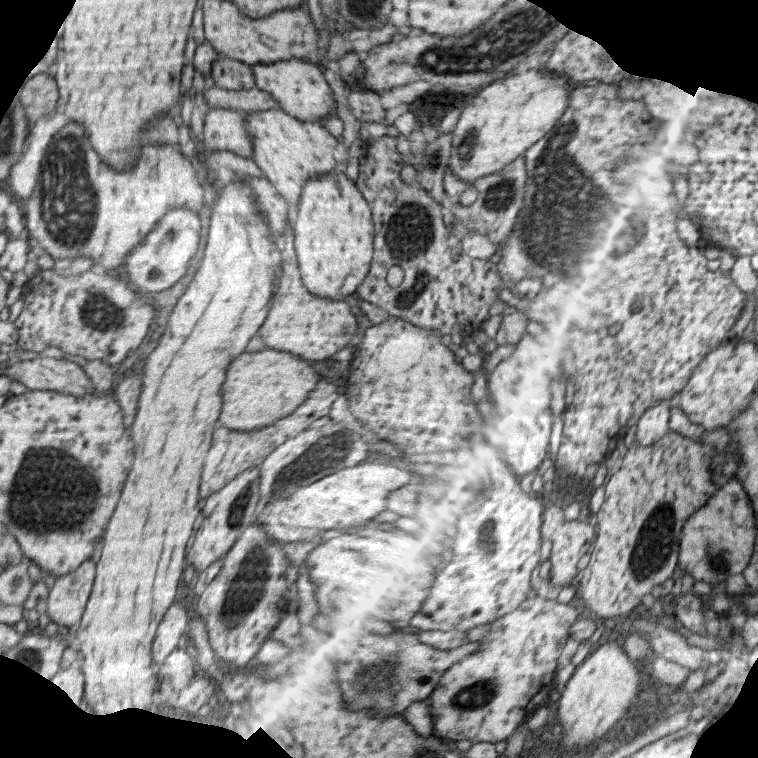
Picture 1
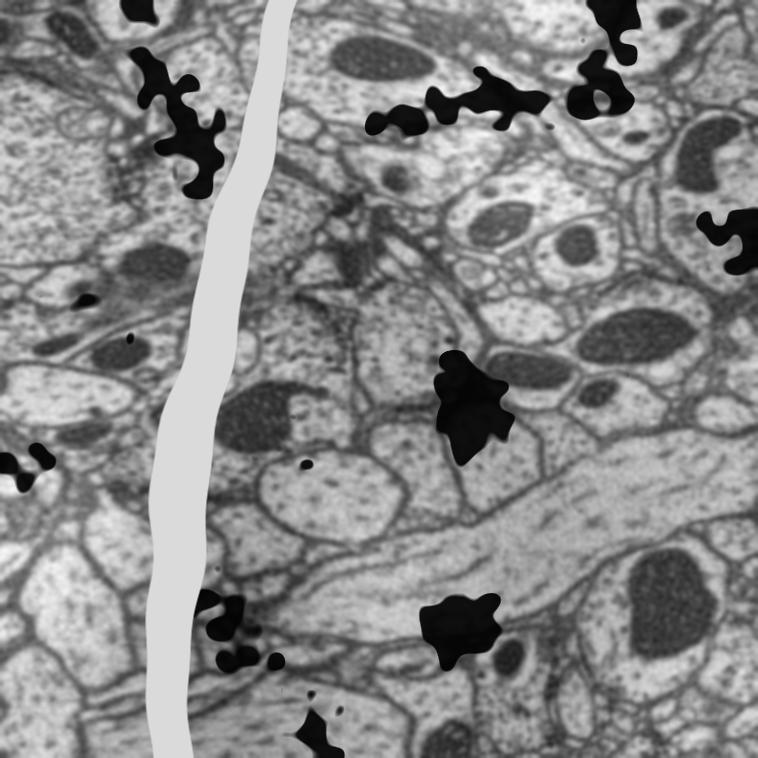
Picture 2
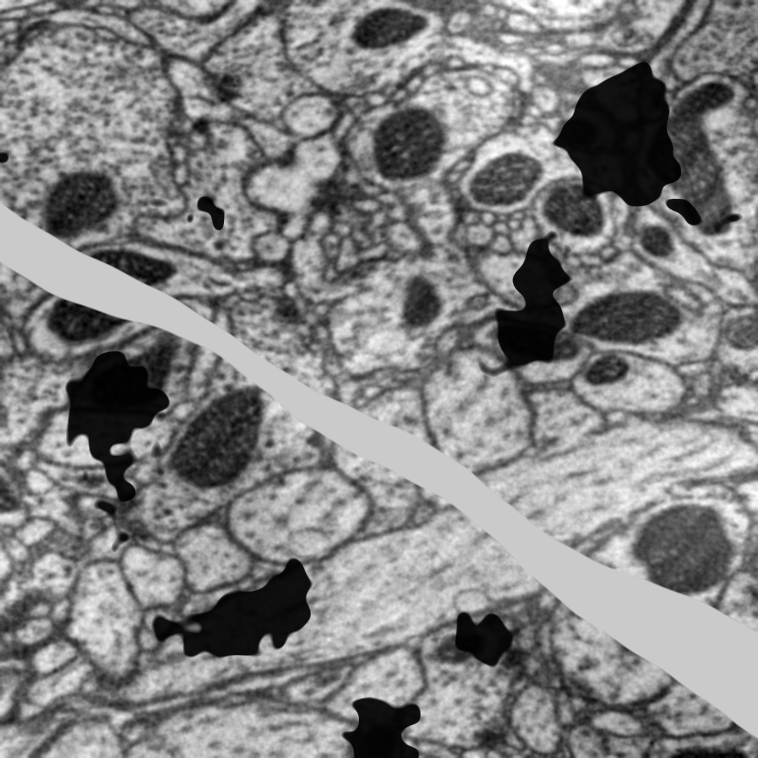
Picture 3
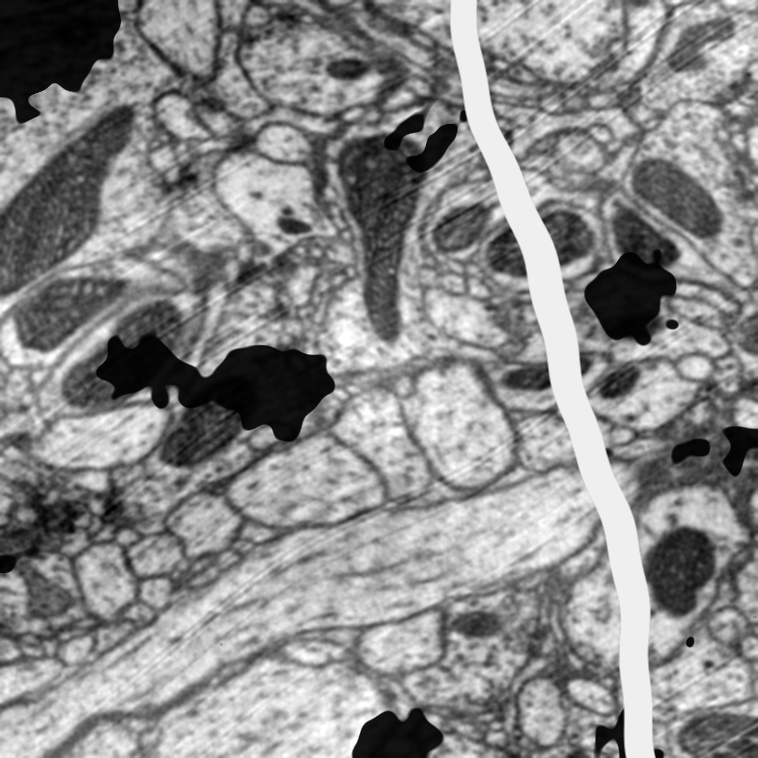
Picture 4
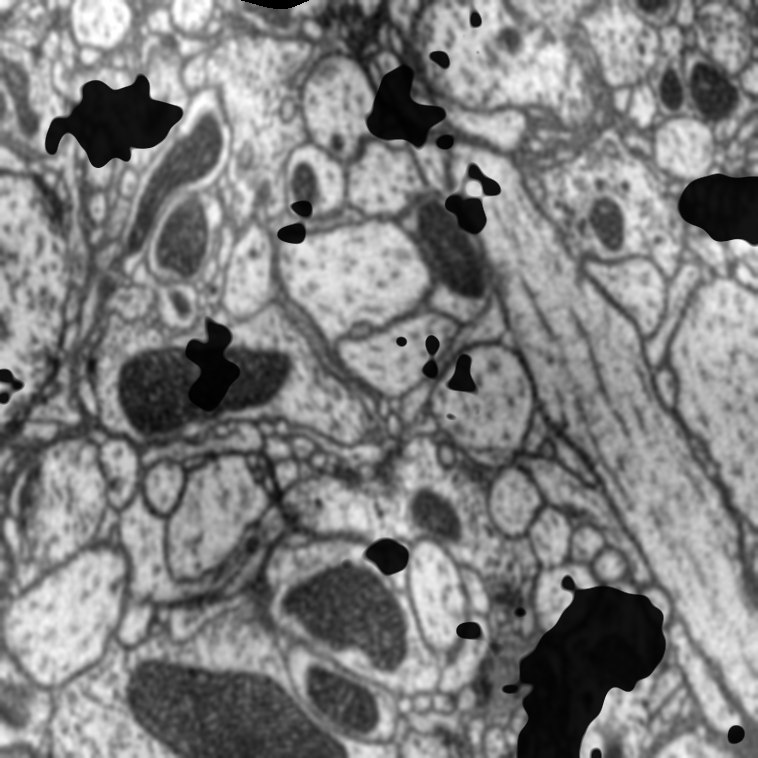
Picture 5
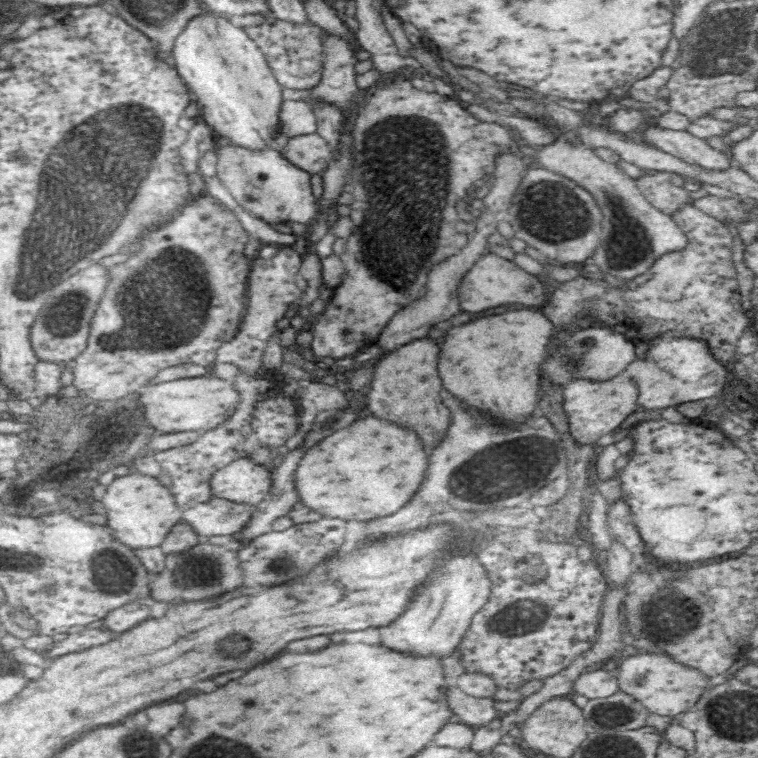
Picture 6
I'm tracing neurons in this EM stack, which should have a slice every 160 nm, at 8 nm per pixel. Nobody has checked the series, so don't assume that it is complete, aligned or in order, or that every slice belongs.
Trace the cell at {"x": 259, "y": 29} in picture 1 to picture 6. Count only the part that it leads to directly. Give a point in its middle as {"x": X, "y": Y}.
{"x": 141, "y": 512}

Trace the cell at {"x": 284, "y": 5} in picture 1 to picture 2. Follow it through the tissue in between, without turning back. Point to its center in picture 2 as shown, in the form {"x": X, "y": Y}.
{"x": 38, "y": 733}

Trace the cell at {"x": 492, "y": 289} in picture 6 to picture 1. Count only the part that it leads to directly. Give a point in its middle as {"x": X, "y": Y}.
{"x": 342, "y": 499}

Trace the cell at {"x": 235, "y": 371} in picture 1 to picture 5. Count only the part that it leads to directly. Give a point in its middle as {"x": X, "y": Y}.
{"x": 362, "y": 272}

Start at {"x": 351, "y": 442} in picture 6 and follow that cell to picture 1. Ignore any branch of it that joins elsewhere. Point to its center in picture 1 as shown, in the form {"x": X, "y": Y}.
{"x": 334, "y": 245}

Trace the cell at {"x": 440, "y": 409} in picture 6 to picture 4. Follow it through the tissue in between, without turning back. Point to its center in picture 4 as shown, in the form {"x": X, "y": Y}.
{"x": 374, "y": 425}

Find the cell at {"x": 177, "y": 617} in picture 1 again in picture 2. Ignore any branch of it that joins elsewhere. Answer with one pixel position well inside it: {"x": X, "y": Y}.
{"x": 717, "y": 414}

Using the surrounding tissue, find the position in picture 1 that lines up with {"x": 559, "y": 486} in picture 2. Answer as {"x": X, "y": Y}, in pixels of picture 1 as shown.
{"x": 204, "y": 446}

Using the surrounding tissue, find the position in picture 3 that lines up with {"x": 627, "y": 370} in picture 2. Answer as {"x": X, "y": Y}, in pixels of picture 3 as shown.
{"x": 624, "y": 351}

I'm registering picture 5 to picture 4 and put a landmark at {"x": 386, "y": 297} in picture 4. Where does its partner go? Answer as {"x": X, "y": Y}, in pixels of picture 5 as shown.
{"x": 265, "y": 361}

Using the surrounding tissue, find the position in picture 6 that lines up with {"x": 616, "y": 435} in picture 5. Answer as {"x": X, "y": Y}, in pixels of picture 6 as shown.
{"x": 276, "y": 598}

